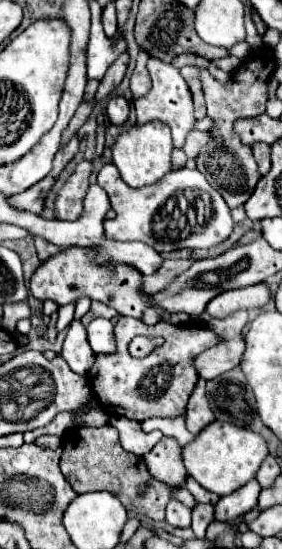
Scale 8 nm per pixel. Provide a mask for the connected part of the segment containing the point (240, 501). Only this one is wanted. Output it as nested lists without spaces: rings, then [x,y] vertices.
[[[251,479],[247,485],[243,485],[235,493],[221,497],[219,503],[215,505],[215,521],[227,523],[227,521],[251,511],[257,505],[259,491],[261,491],[259,483],[255,479]]]

